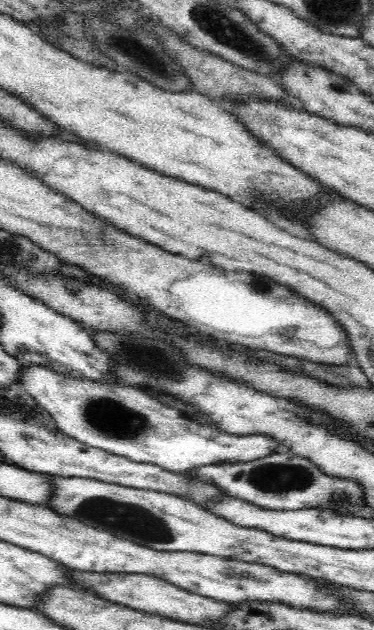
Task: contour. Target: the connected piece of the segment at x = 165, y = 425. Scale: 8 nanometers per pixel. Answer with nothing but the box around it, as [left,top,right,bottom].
[18,361,287,472]

